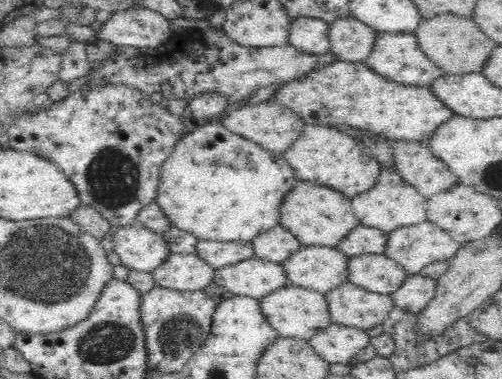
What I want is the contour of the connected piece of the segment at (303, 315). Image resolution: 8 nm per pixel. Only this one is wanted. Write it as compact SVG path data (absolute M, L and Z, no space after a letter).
M288 285L267 297L259 299L261 310L267 321L279 331L281 337L304 338L309 340L319 331L332 324L327 296L319 291Z

